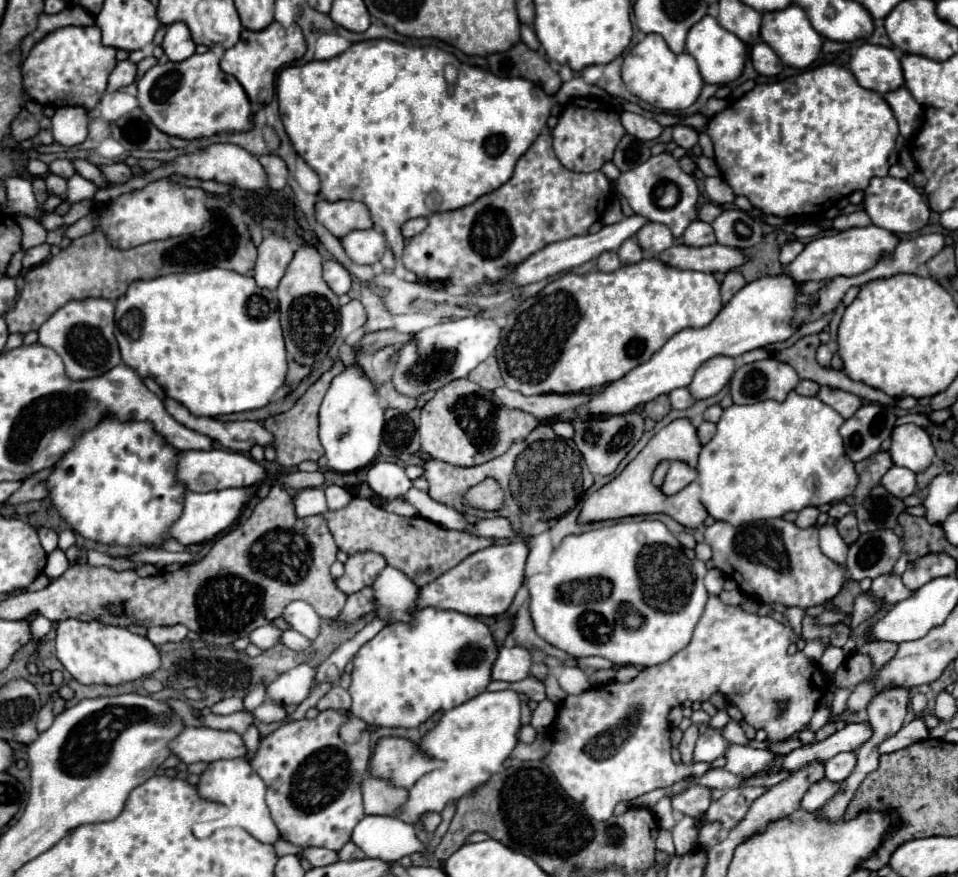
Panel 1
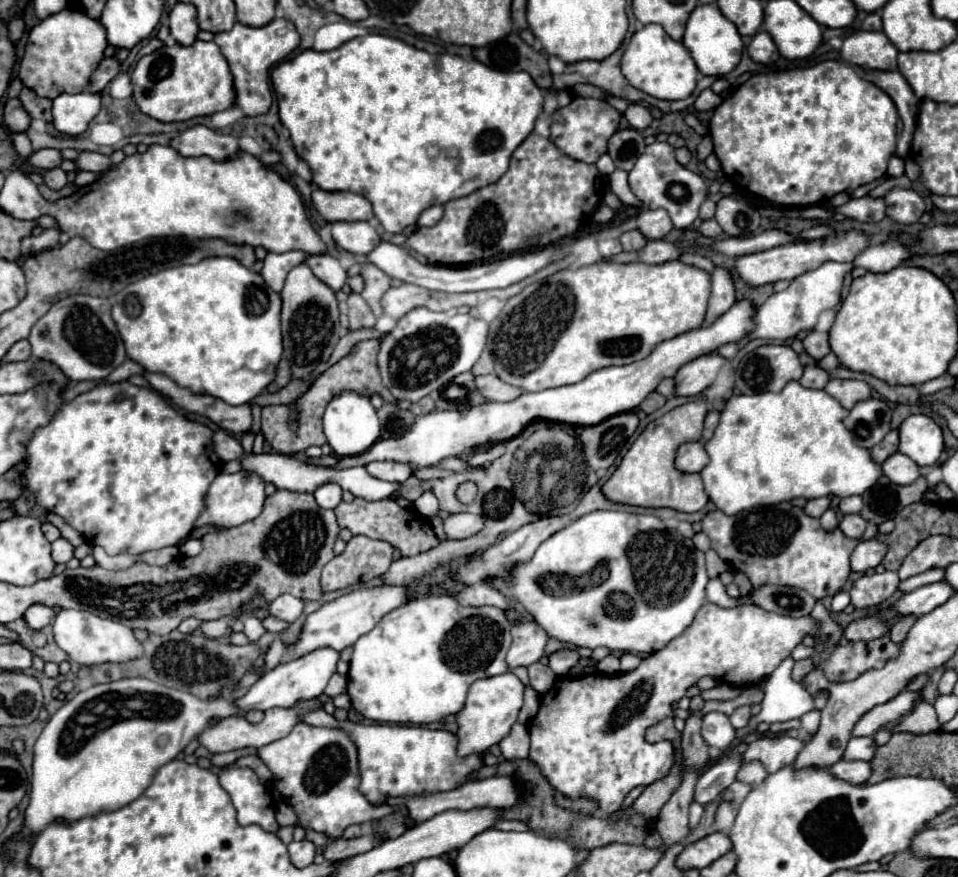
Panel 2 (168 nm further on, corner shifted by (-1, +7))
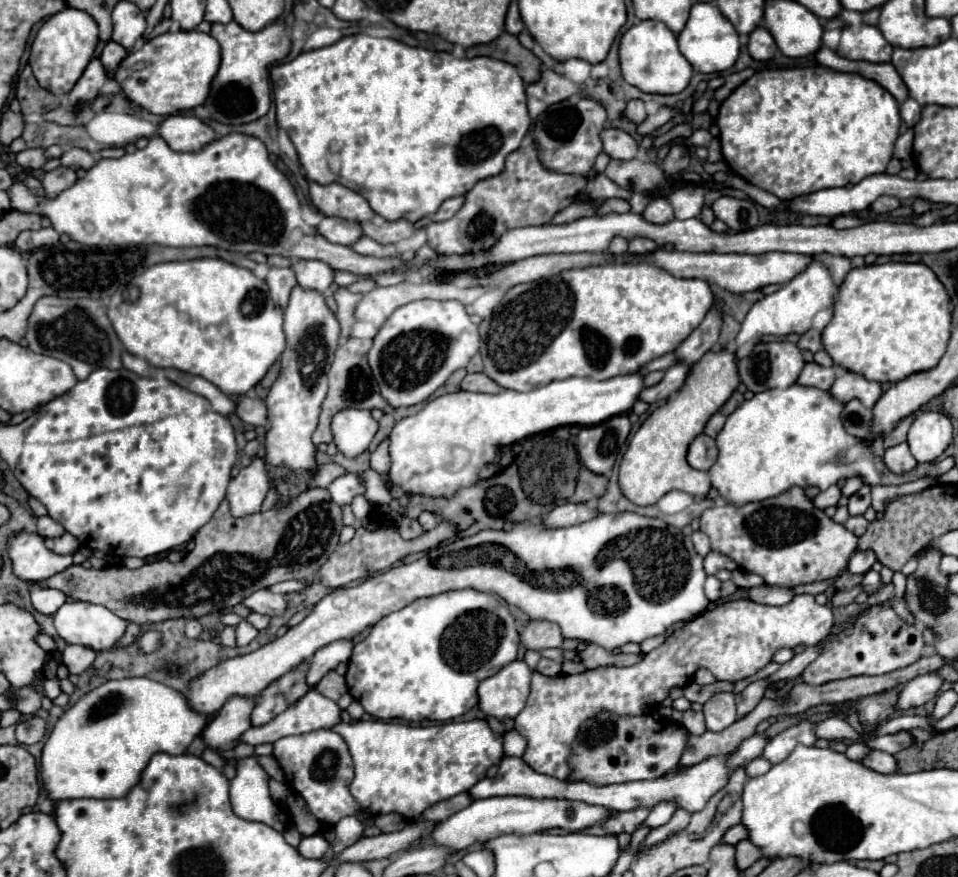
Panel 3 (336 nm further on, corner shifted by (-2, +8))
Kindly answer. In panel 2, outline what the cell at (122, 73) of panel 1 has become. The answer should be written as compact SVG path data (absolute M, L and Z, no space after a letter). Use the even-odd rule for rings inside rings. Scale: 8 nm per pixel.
M103 58L97 64L97 68L95 68L95 72L91 76L91 82L85 88L85 92L103 92L105 86L115 78L117 72L119 72L119 62L115 58Z

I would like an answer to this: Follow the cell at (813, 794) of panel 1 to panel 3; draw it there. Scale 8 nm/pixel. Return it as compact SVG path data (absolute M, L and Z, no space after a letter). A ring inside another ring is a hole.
M870 751L862 761L864 767L876 771L876 773L894 773L896 761L892 755L882 755L882 751Z

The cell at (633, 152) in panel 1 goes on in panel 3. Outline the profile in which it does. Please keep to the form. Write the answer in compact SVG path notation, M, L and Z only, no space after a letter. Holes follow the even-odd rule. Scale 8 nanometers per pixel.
M606 127L602 131L602 143L604 143L604 153L608 153L612 159L634 159L638 153L638 143L634 137L622 129Z

